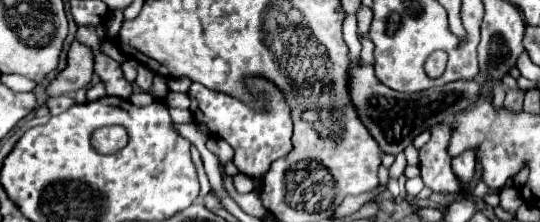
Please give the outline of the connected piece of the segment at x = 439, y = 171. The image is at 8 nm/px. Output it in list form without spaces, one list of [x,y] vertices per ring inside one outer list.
[[[442,123],[434,127],[430,141],[420,149],[420,177],[426,187],[430,187],[434,193],[462,193],[462,183],[452,171],[450,153],[450,137],[452,127],[448,123]]]

